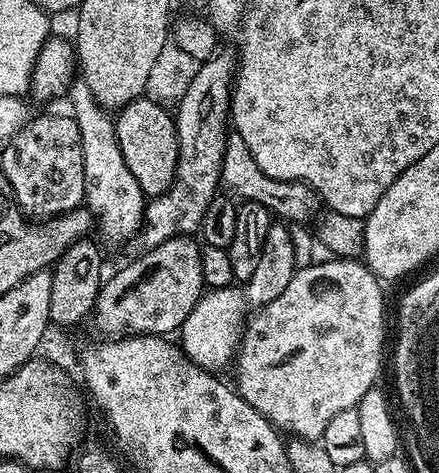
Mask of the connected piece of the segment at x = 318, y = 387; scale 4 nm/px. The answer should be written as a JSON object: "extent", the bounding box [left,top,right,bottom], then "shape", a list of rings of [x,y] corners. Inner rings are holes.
{"extent":[235,257,385,440],"shape":[[[329,257],[326,263],[313,263],[310,267],[298,266],[291,277],[287,289],[275,297],[266,307],[258,307],[248,316],[245,334],[241,337],[241,346],[235,356],[237,367],[237,383],[235,389],[263,417],[267,417],[274,427],[282,432],[290,431],[289,435],[298,439],[320,440],[323,429],[343,409],[354,409],[358,401],[378,382],[381,375],[381,358],[385,355],[385,295],[381,292],[382,280],[378,279],[364,262],[353,257]]]}

